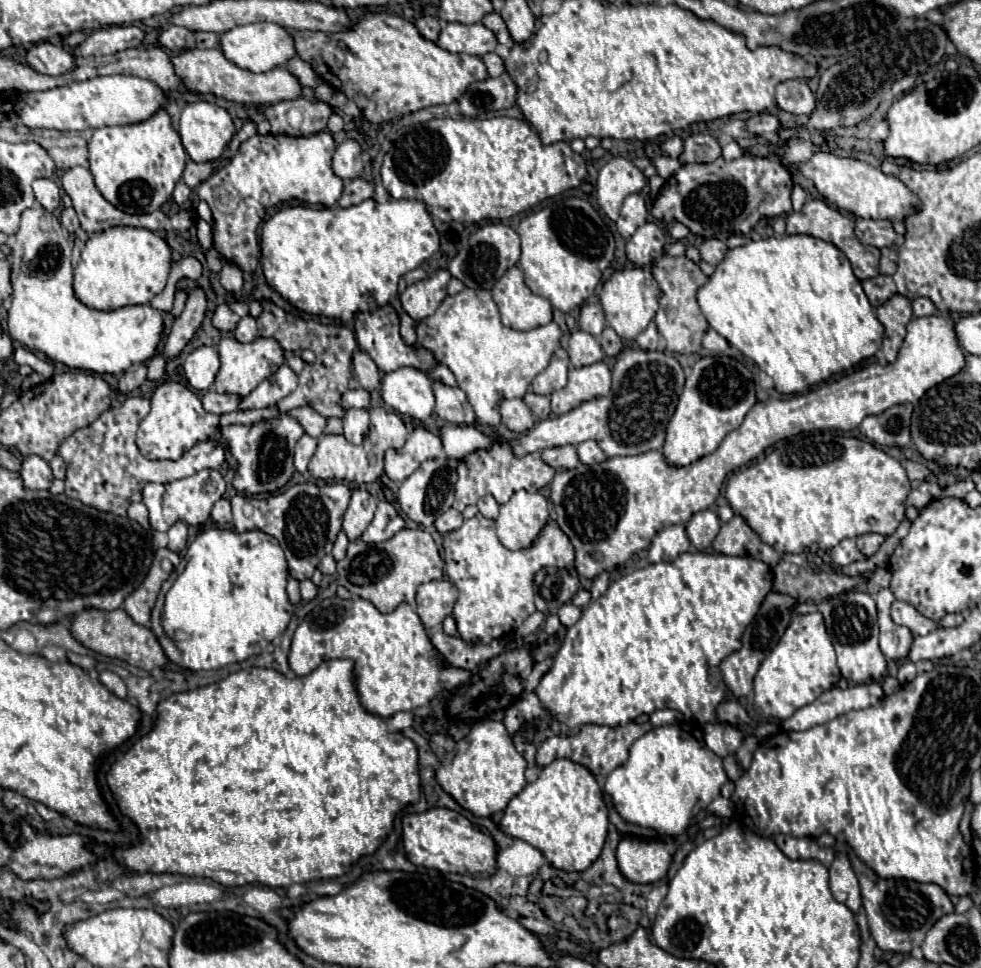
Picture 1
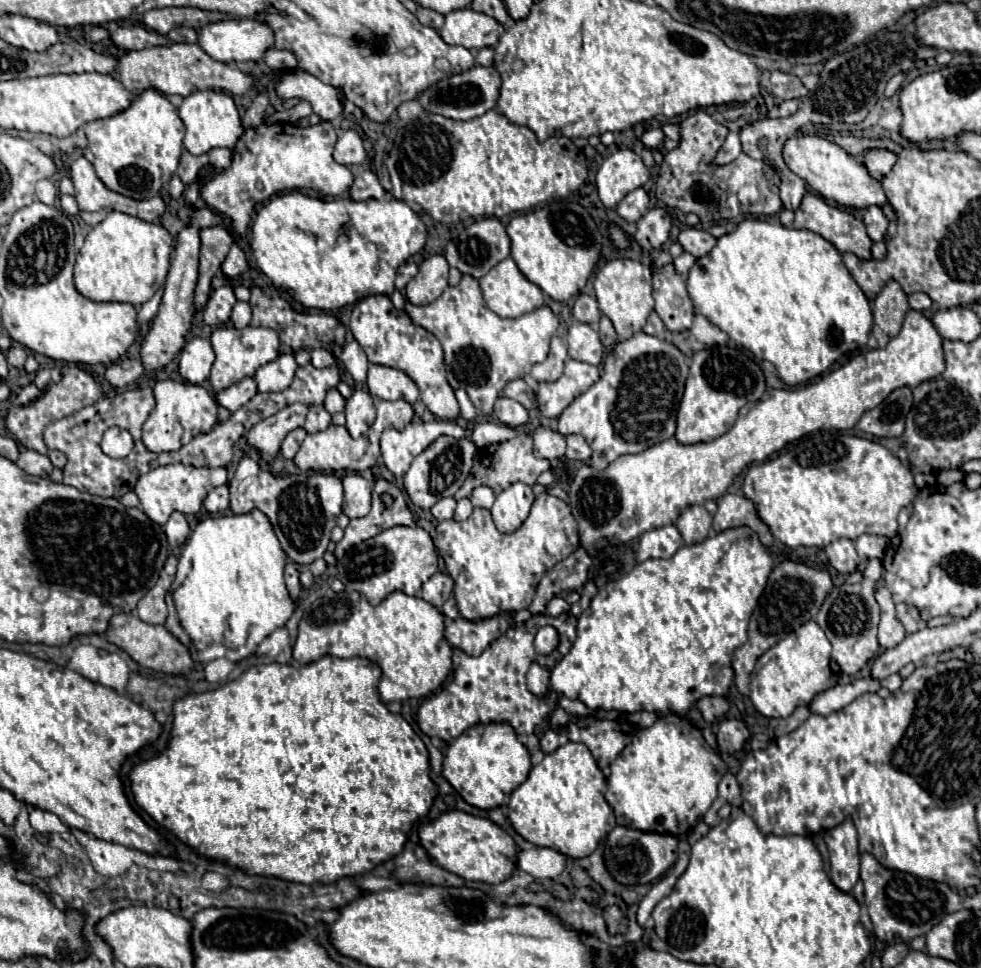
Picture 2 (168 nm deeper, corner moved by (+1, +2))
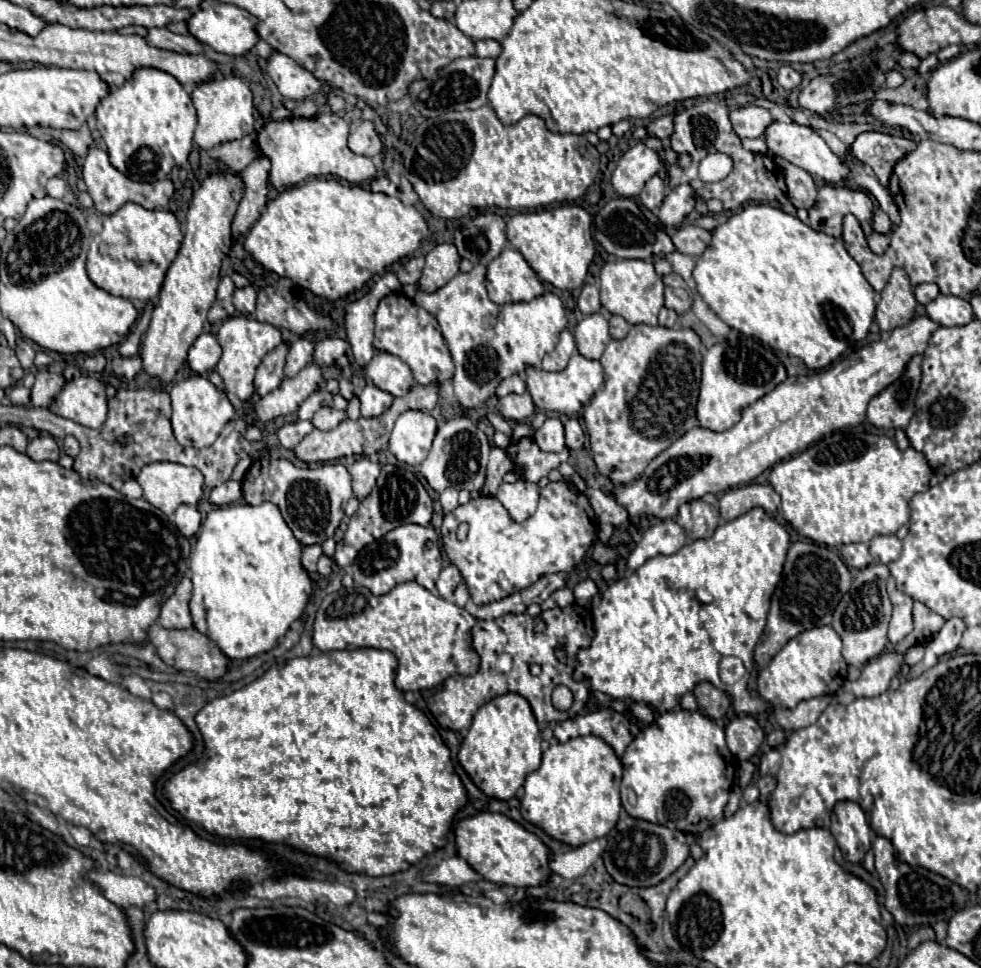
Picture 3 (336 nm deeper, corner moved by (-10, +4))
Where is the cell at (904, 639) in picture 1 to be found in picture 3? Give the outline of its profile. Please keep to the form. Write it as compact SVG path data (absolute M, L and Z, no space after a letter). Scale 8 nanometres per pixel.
M894 578L888 580L888 594L894 606L892 620L890 620L890 630L888 630L888 640L892 644L898 644L902 638L906 638L912 632L912 598L902 594L896 588Z

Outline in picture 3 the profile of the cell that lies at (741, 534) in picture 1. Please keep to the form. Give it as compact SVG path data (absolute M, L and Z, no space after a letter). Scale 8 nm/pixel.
M750 484L724 492L718 506L722 520L728 522L748 512L752 506L762 506L770 516L776 516L780 502L780 496L770 484Z

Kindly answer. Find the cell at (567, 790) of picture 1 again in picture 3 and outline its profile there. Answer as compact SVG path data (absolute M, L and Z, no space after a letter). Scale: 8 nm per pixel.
M578 736L568 742L550 744L542 754L540 768L526 776L526 792L520 806L522 816L560 842L582 846L606 836L616 826L620 814L620 778L620 758L598 736Z

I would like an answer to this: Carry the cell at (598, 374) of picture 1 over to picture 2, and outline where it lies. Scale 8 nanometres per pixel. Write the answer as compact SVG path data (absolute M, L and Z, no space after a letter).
M573 358L565 360L565 372L555 382L541 382L537 388L539 412L557 418L579 394L599 380L599 368Z

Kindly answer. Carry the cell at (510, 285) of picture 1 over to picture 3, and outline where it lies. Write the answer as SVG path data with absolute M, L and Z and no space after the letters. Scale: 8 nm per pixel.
M510 246L488 264L486 288L490 300L496 304L528 302L544 292L536 272L528 266L522 254Z

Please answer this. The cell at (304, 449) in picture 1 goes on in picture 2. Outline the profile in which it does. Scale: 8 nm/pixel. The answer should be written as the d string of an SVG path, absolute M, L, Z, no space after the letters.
M297 428L297 430L289 432L289 434L287 434L287 438L283 440L281 454L283 454L285 458L293 460L293 458L295 458L295 454L297 454L297 450L299 450L299 446L301 446L301 444L303 444L303 440L305 440L305 436L307 436L307 432L305 432L303 428Z

